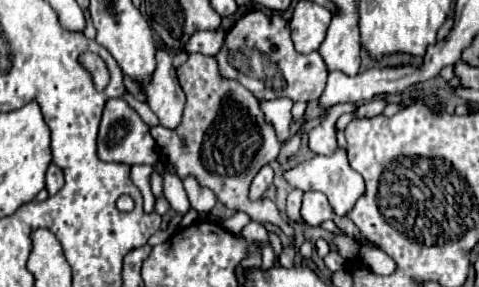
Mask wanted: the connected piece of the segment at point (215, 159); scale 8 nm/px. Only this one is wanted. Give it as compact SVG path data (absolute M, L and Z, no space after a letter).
M189 53L189 59L177 69L179 83L187 95L187 105L179 129L163 129L161 125L151 127L151 135L157 141L163 157L177 167L177 175L183 179L195 175L203 187L215 191L217 199L233 211L247 213L253 221L273 223L282 229L291 241L294 229L281 218L275 201L271 199L249 199L249 185L257 171L275 161L281 143L271 123L267 123L259 99L245 89L239 81L227 79L219 73L215 57L201 53Z

